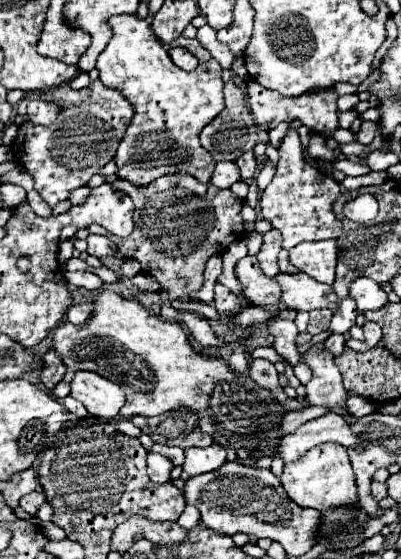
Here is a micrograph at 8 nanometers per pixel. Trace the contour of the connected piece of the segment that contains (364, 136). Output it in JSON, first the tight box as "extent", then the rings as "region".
{"extent":[357,121,375,145],"region":[[[363,121],[361,129],[357,133],[357,141],[363,143],[363,145],[367,145],[367,143],[373,141],[373,137],[375,137],[375,123],[373,121]]]}

